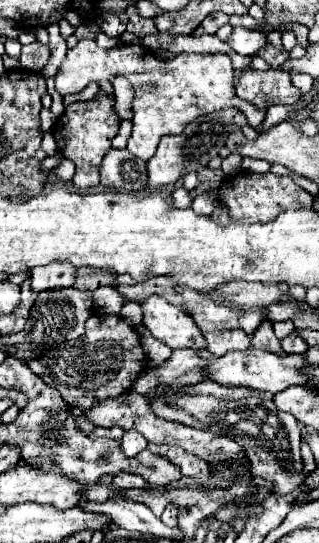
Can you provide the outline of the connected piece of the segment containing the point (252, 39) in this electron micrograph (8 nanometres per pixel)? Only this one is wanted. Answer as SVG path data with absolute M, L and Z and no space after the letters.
M234 28L232 38L230 38L230 46L258 46L264 48L266 44L266 36L262 36L262 42L258 40L258 34L254 34L256 30L246 30L246 28Z

